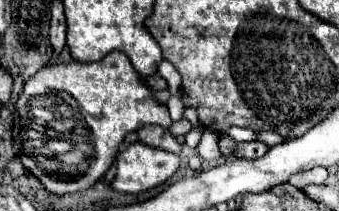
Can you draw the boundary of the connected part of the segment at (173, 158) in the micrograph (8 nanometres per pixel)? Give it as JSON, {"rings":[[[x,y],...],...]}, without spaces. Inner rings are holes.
{"rings":[[[132,143],[118,153],[118,171],[110,187],[120,193],[142,193],[170,179],[178,167],[178,155],[144,147],[144,143]]]}

